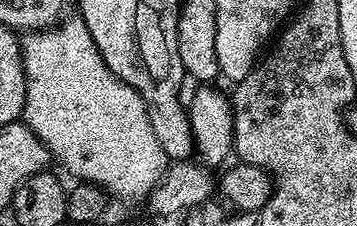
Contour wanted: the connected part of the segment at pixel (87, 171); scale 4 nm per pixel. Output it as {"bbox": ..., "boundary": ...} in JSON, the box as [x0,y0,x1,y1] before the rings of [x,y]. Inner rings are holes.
{"bbox":[22,17,169,200],"boundary":[[[78,17],[64,18],[62,22],[45,31],[30,32],[22,40],[23,72],[27,75],[27,92],[23,106],[22,122],[47,147],[52,160],[60,163],[76,180],[96,183],[108,196],[119,199],[146,200],[157,186],[169,166],[167,154],[153,137],[145,101],[125,81],[121,81],[107,68],[103,54],[97,49],[89,29]]]}

